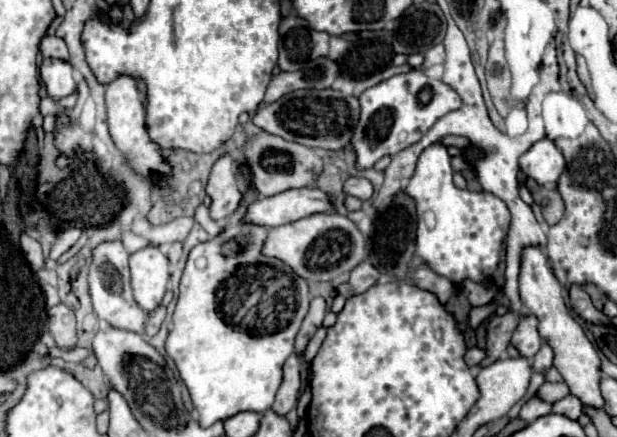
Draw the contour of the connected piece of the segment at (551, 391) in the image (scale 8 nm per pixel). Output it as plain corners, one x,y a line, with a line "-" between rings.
561,381
561,383
543,383
537,391
539,399
545,399
547,403
555,403
561,397
569,395
569,387

